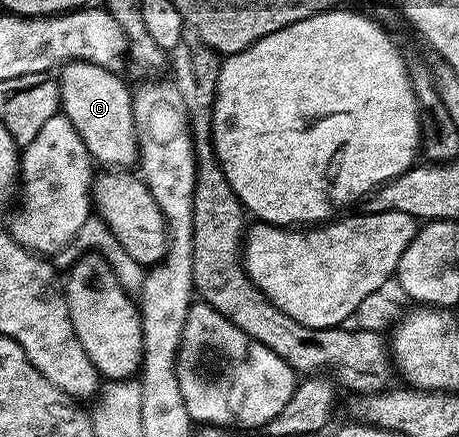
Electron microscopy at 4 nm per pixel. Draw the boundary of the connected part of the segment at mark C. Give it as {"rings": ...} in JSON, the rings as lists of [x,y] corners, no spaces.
{"rings":[[[66,62],[59,70],[60,113],[75,124],[75,132],[79,132],[94,163],[102,162],[105,168],[129,168],[138,161],[133,95],[131,86],[113,73],[117,72],[90,62]]]}

